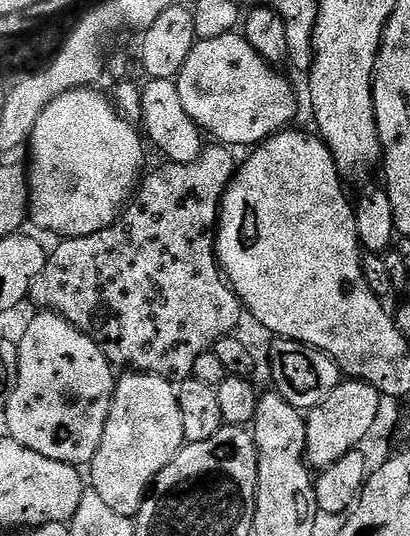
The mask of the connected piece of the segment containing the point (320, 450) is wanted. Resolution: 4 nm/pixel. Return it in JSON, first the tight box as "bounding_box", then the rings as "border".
{"bounding_box":[306,379,380,470],"border":[[[343,379],[323,402],[306,414],[307,464],[312,470],[328,469],[341,455],[349,455],[349,451],[360,448],[362,441],[368,440],[380,396],[369,383]]]}

